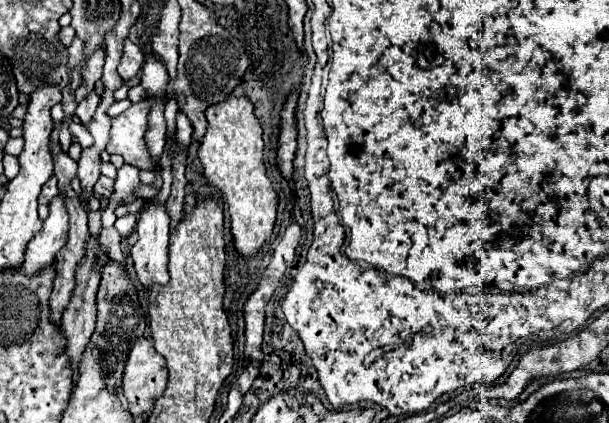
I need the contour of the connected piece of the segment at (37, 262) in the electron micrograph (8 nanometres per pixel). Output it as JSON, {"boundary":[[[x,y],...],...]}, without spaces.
{"boundary":[[[57,196],[49,206],[49,218],[43,222],[43,230],[27,244],[23,272],[37,276],[45,268],[55,264],[57,252],[69,240],[69,218],[63,206],[63,196]]]}

